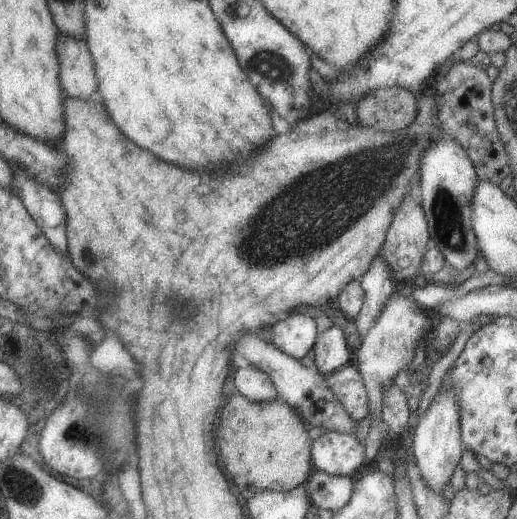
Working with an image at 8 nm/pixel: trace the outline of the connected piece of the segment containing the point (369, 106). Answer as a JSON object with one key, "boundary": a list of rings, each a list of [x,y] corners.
{"boundary":[[[402,87],[371,90],[355,103],[358,122],[363,127],[391,133],[415,121],[417,106],[415,93]]]}

